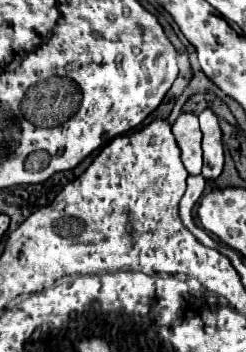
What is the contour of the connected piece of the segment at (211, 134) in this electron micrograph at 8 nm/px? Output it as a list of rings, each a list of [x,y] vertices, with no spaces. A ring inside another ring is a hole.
[[[205,109],[199,115],[201,131],[203,131],[203,177],[217,179],[223,171],[223,143],[219,119],[211,109]]]

